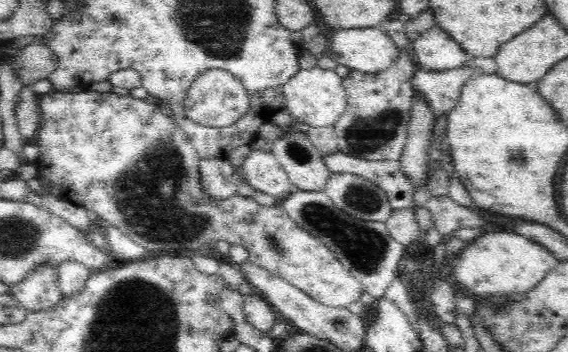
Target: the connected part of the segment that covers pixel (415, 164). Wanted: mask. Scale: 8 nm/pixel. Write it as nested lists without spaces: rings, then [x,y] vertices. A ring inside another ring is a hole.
[[[418,92],[414,93],[409,113],[407,145],[399,157],[399,166],[417,189],[427,183],[427,164],[430,161],[427,151],[431,145],[436,115],[430,103]]]

